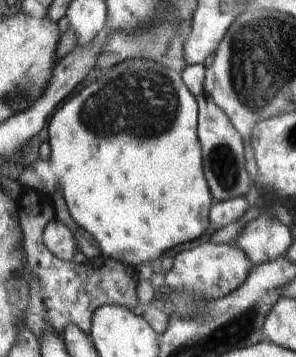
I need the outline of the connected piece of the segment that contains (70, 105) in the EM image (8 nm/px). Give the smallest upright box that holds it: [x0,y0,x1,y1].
[20,58,214,267]

